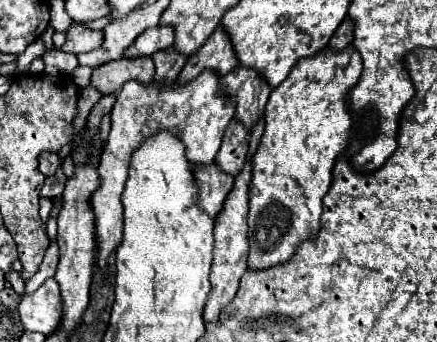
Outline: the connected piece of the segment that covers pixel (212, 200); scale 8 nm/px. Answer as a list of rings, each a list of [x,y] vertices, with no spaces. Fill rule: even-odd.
[[[211,163],[197,165],[195,179],[199,187],[199,203],[209,213],[209,217],[215,219],[217,213],[223,209],[223,201],[233,187],[233,177],[229,173],[223,173],[217,163]]]

